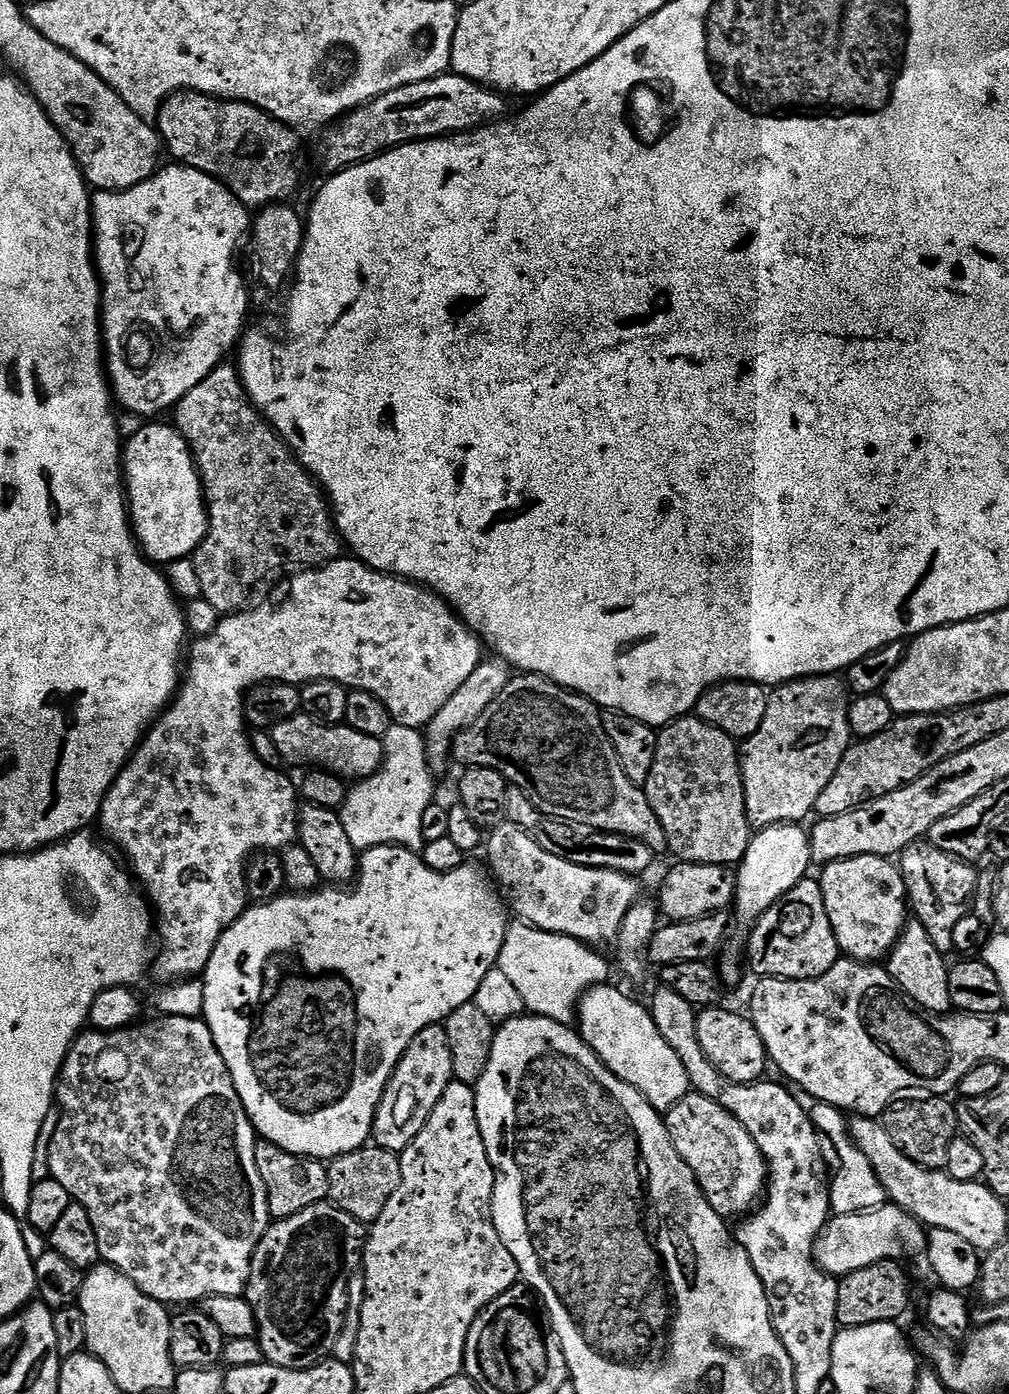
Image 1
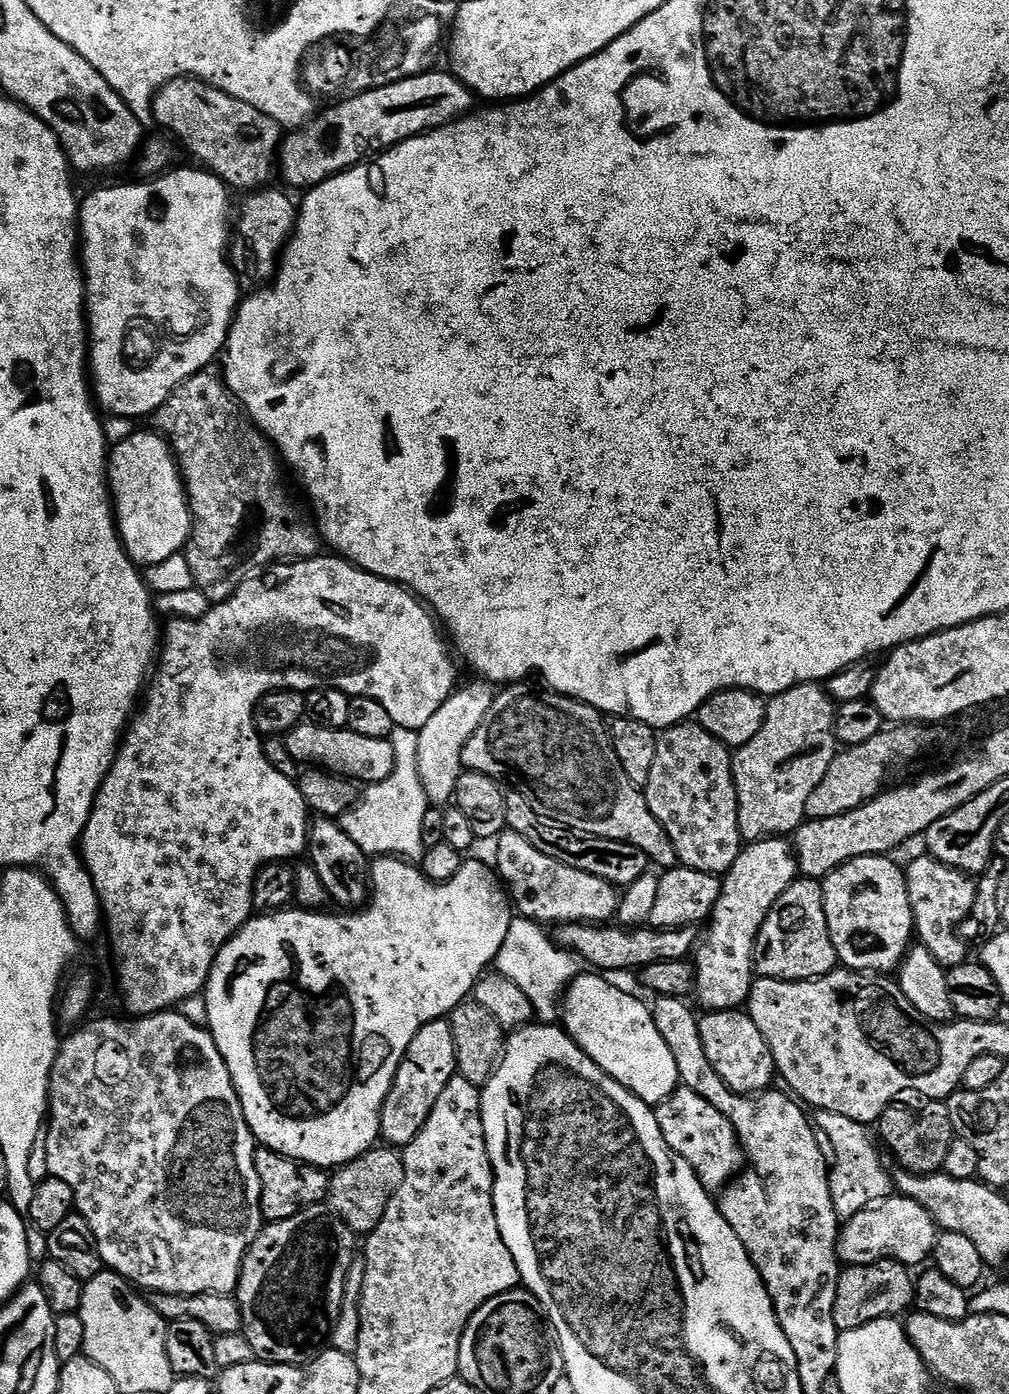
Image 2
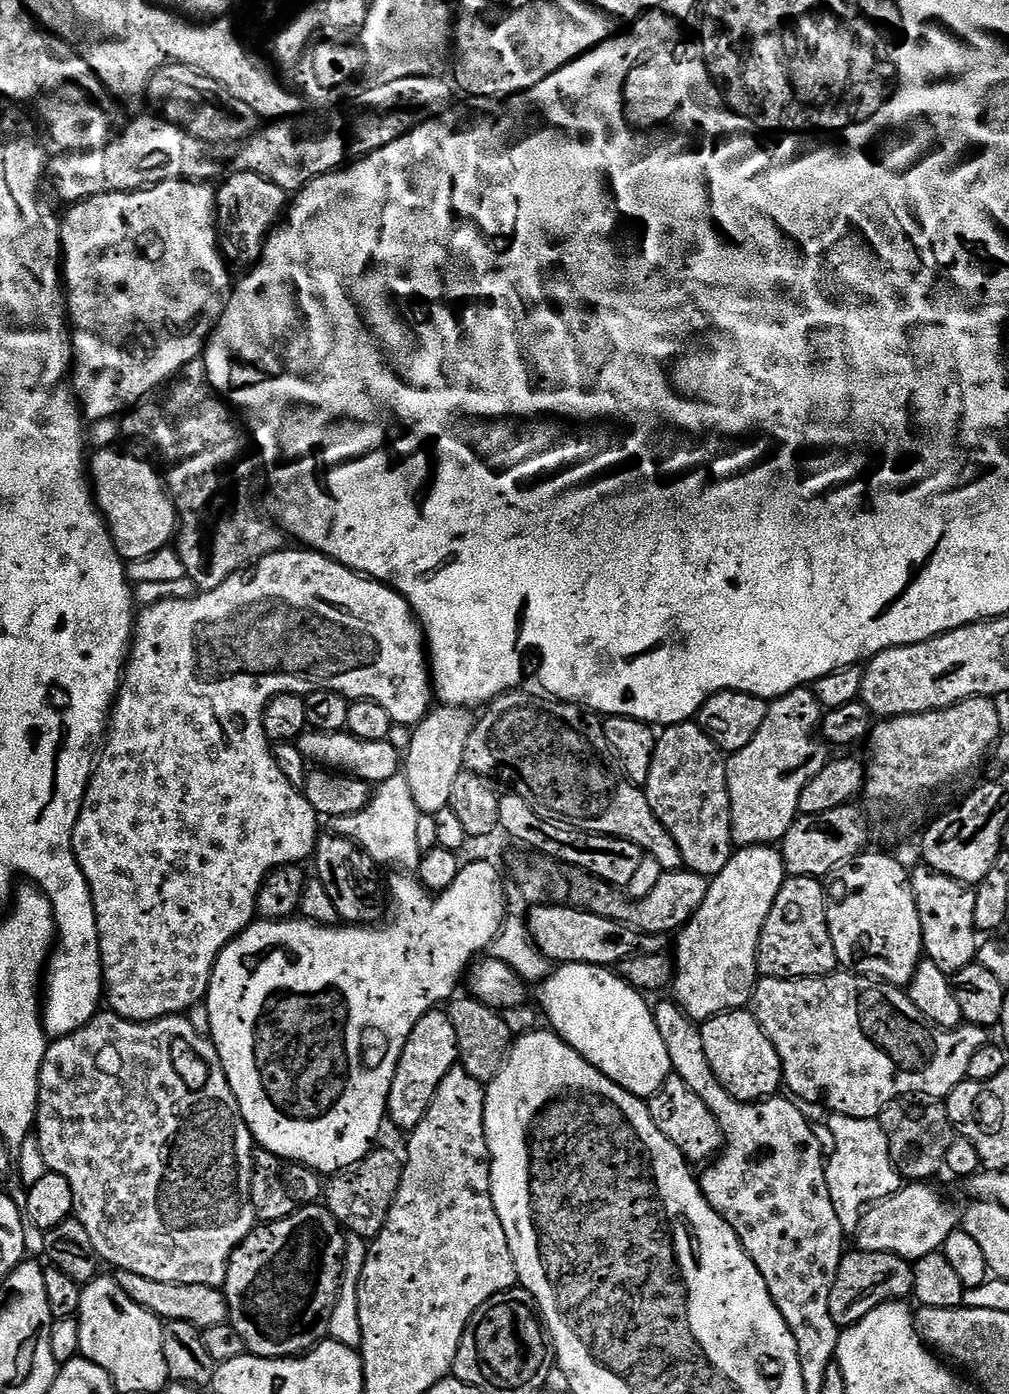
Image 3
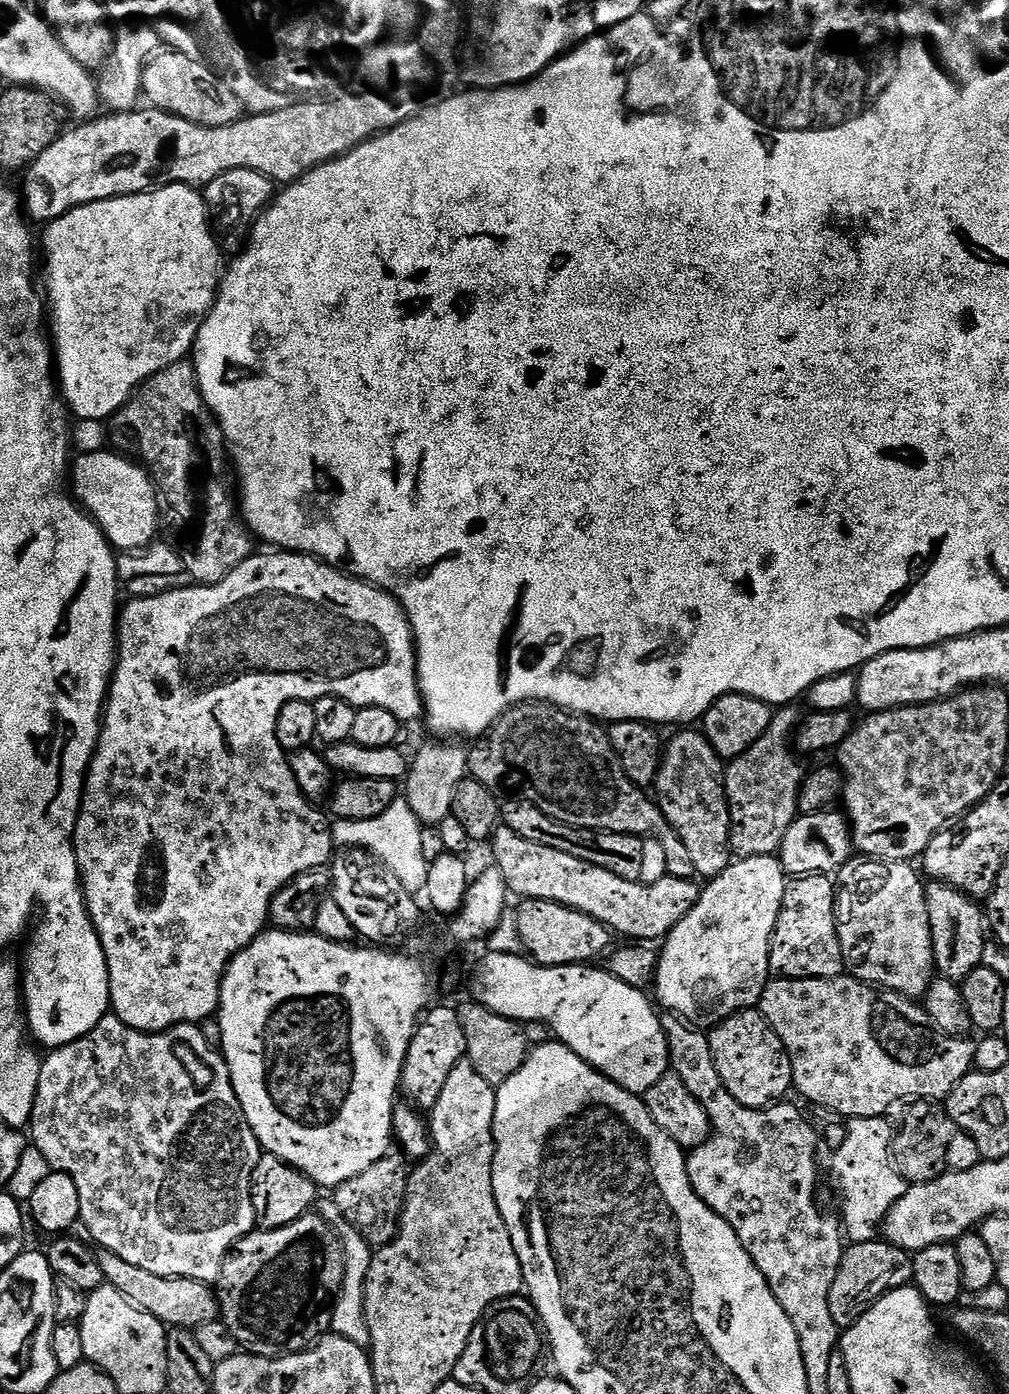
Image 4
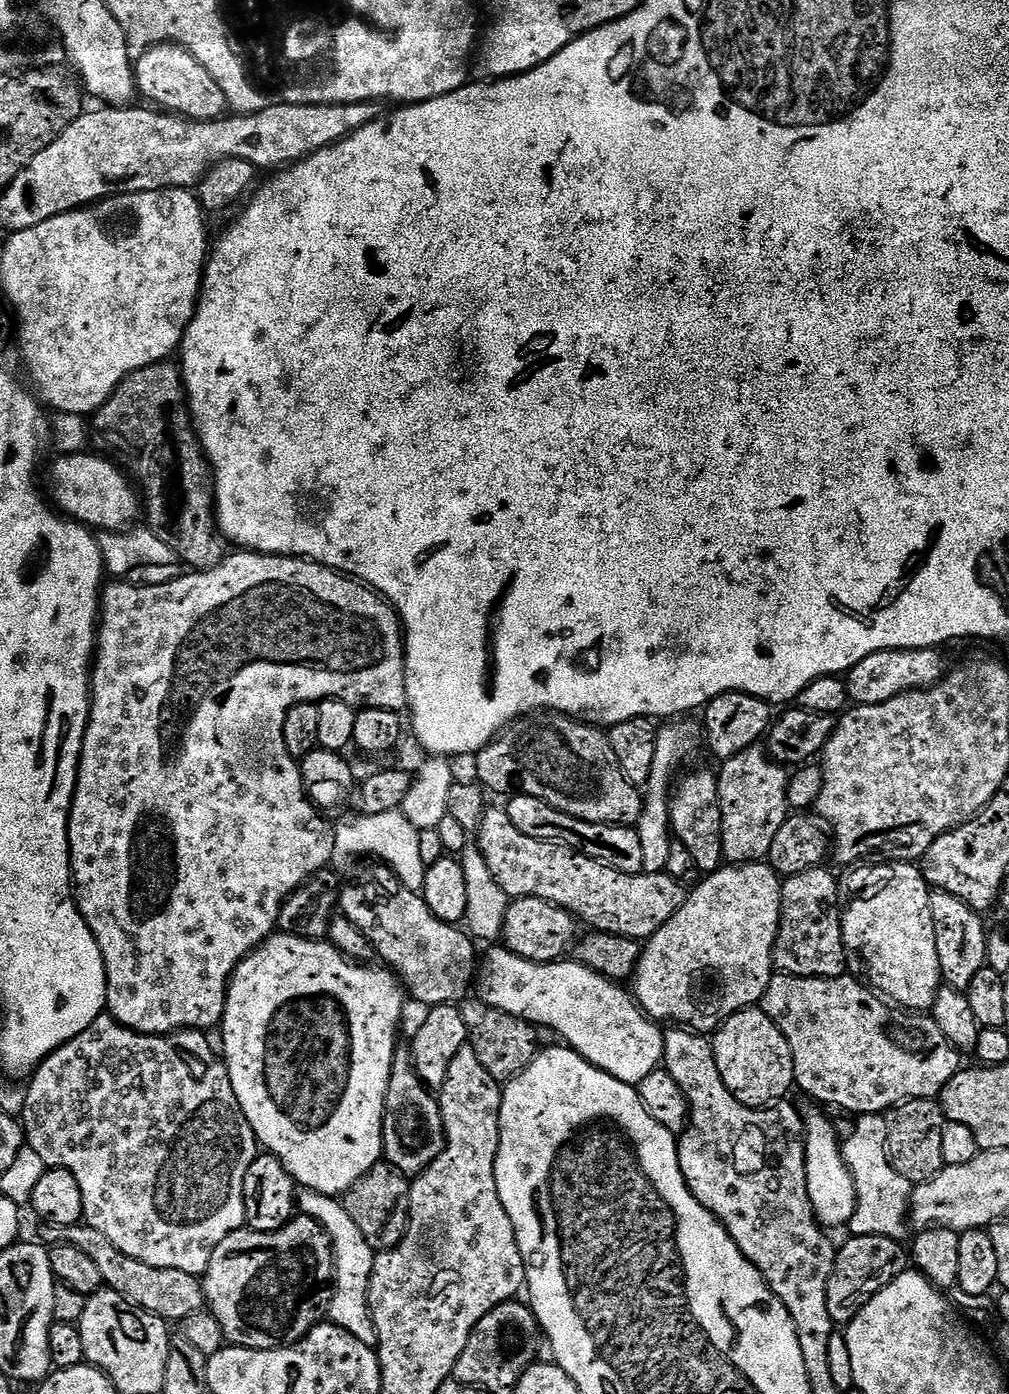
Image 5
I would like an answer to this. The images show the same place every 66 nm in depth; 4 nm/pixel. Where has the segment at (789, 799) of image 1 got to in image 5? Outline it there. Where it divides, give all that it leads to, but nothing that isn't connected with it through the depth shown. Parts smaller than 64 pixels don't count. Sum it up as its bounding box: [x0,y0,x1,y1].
[716,746,790,866]

